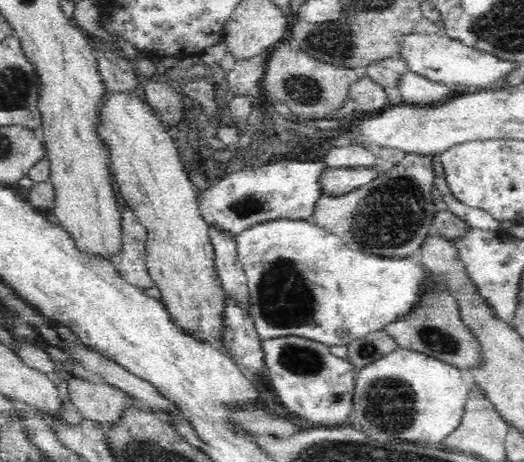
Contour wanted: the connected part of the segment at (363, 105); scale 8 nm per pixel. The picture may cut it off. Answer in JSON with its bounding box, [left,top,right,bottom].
[350,75,388,117]

